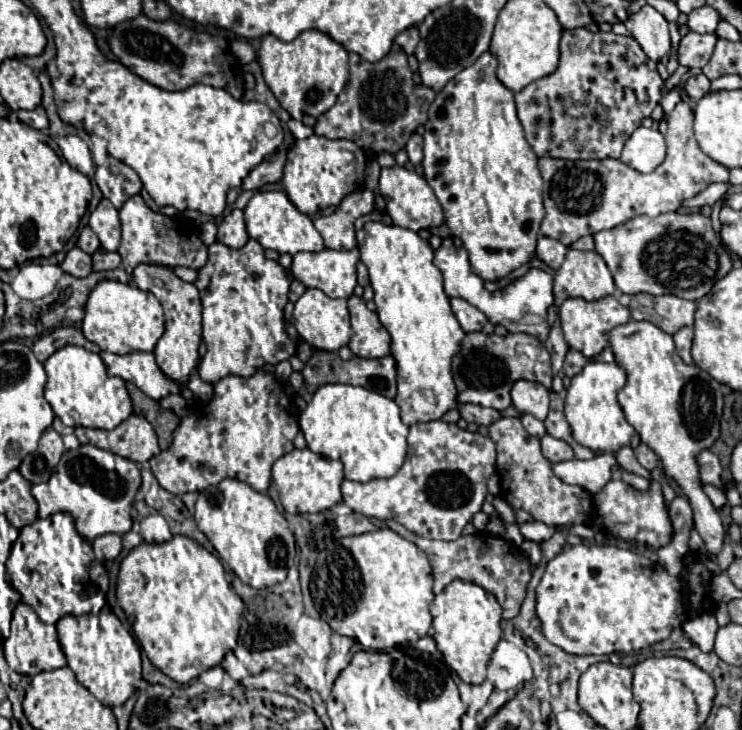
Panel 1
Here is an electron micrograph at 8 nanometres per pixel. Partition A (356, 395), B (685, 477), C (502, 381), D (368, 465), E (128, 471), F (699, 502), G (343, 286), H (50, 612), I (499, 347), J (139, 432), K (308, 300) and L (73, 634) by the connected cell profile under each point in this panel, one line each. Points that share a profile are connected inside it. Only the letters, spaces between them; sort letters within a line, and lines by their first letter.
A D
B F
C I
E
G
H
J
K
L

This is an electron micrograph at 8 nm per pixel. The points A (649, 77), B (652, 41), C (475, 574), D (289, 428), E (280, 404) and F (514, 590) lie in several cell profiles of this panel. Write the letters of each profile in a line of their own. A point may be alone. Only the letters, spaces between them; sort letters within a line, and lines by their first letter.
A
B
C F
D E

